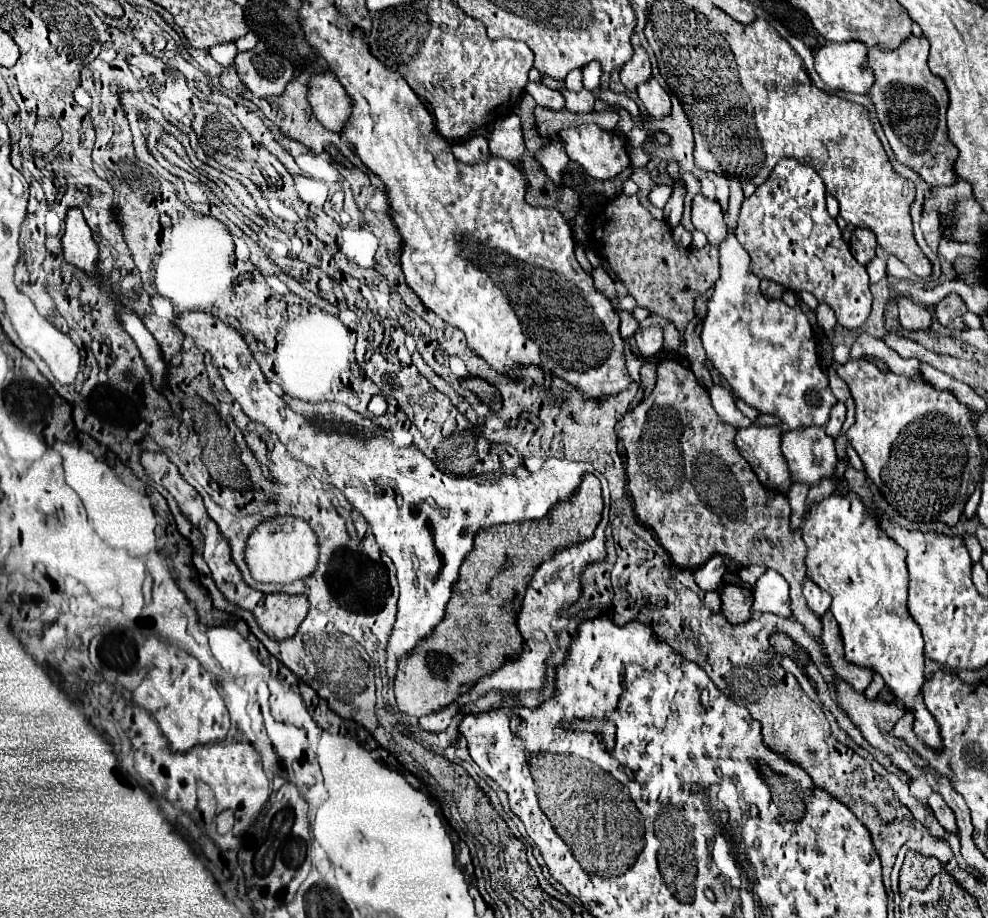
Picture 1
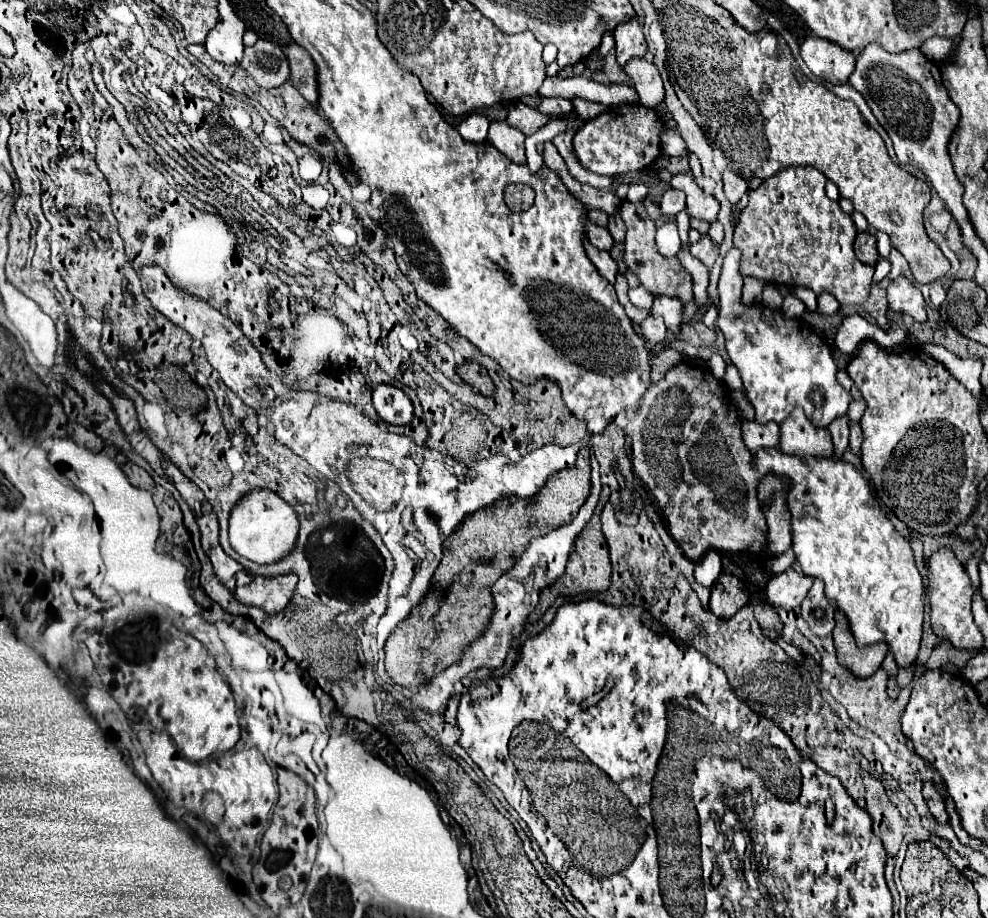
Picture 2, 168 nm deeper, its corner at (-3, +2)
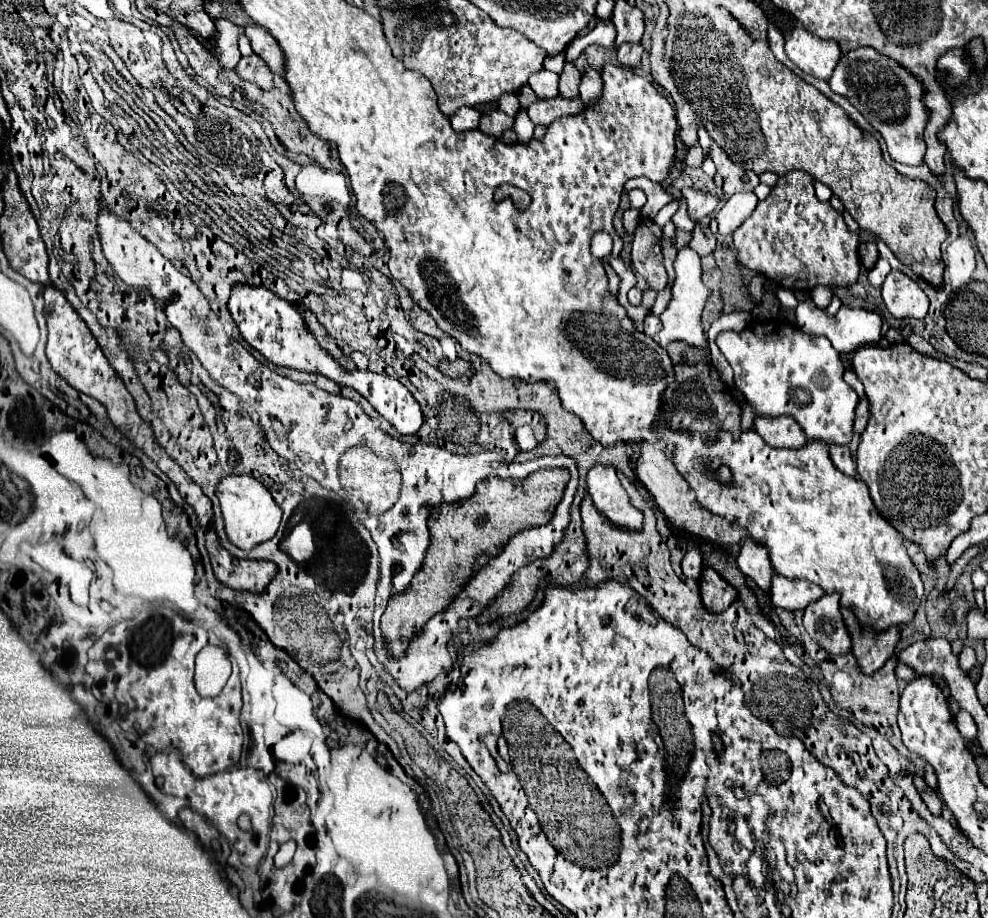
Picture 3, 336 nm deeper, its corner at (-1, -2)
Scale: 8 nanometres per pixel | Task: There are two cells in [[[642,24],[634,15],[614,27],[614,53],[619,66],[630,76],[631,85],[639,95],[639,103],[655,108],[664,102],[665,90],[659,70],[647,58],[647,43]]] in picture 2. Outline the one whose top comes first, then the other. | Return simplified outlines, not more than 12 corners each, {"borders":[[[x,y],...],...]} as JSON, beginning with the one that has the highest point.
{"borders":[[[634,15],[614,27],[619,66],[647,57],[648,46]],[[633,58],[622,67],[640,105],[664,102],[664,85],[653,61]]]}

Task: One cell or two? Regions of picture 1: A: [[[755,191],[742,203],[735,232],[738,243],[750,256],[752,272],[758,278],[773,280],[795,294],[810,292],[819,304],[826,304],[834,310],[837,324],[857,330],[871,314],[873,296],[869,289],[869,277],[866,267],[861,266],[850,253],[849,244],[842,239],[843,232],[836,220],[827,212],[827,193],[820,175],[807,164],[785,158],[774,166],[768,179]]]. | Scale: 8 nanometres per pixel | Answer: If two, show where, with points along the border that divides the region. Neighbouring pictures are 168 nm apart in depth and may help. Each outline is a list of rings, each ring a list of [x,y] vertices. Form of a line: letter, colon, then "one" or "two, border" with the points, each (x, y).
A: one

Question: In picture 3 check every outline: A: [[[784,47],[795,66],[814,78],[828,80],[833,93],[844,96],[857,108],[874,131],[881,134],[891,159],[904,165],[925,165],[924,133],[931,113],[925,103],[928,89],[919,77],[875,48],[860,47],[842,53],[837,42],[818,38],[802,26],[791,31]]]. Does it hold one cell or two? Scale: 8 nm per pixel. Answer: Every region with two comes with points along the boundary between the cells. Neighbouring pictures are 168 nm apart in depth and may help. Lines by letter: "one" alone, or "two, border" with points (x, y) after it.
A: two, border (843, 53), (834, 65), (830, 77), (827, 79)

